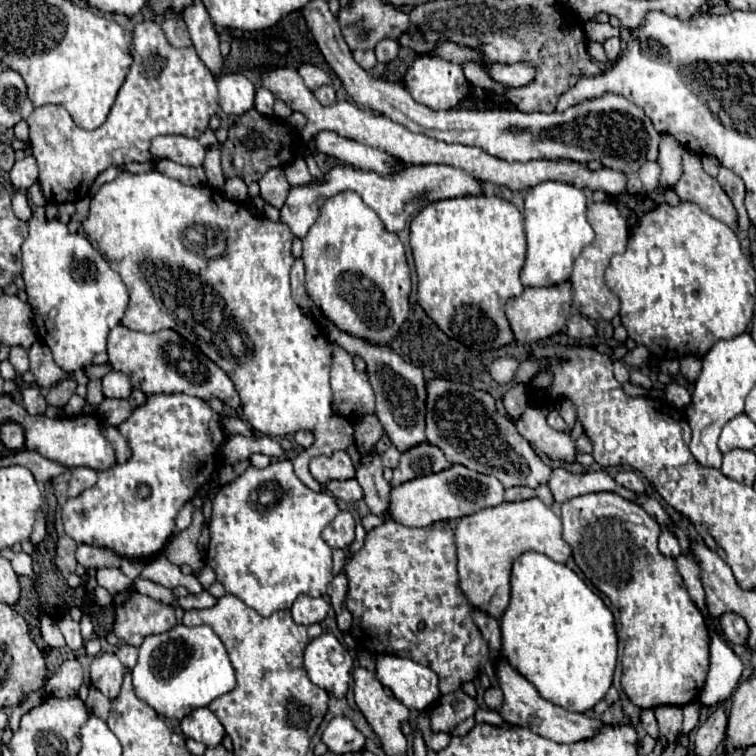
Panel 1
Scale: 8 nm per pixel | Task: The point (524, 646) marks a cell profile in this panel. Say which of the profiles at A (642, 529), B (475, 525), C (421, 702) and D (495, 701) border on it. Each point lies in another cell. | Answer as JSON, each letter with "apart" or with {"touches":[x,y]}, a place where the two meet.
{"A":{"touches":[617,640]},"B":{"touches":[512,567]},"C":"apart","D":"apart"}

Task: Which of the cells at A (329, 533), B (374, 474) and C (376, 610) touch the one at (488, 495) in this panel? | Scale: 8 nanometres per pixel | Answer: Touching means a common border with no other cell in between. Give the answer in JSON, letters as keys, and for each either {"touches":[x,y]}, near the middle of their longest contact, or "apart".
{"A":"apart","B":{"touches":[389,502]},"C":{"touches":[417,526]}}

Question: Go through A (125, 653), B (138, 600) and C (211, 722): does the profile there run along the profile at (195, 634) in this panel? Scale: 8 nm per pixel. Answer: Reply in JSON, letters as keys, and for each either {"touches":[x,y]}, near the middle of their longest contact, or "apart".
{"A":{"touches":[136,659]},"B":{"touches":[157,633]},"C":{"touches":[192,711]}}

